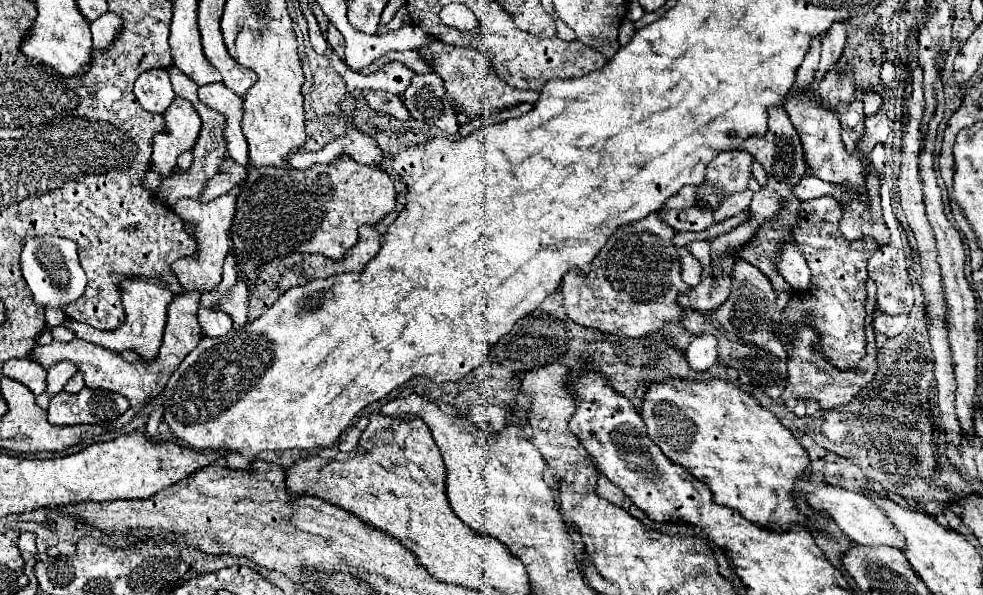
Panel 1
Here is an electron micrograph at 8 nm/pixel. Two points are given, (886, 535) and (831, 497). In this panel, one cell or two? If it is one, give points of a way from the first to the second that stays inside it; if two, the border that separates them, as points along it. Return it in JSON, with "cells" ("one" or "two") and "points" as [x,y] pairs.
{"cells":"one","points":[[860,516]]}

